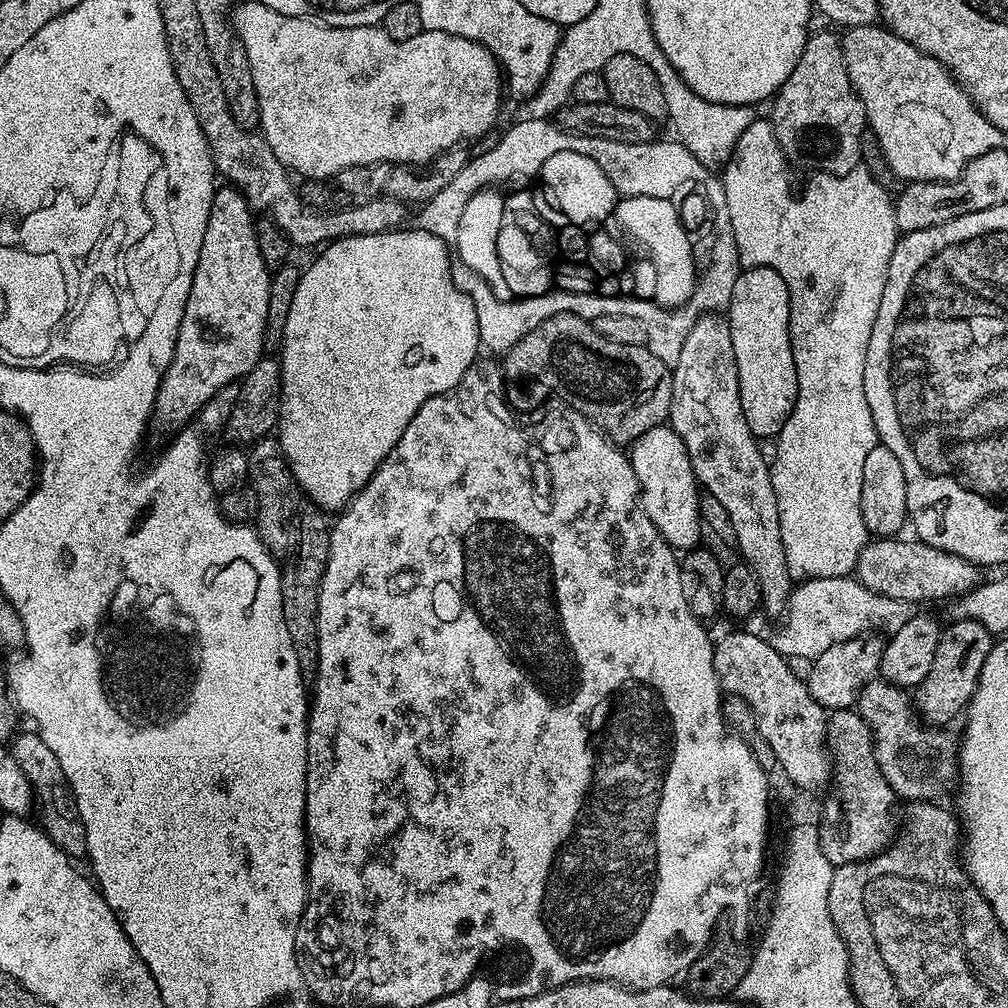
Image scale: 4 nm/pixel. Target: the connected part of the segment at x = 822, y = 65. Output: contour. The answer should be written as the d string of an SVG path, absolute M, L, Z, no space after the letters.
M813 31L794 74L786 78L770 104L772 129L789 165L816 168L812 170L829 176L845 176L861 167L860 139L866 131L864 107L852 88L840 41L832 32Z

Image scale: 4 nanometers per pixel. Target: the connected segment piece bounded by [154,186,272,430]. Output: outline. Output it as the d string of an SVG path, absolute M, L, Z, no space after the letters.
M217 187L172 361L156 392L155 423L169 424L172 430L187 425L184 423L222 386L237 383L262 359L271 281L258 250L254 213L246 198L234 187Z

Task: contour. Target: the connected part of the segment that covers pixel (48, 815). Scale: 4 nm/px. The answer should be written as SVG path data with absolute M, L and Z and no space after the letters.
M17 735L11 741L10 751L16 759L16 765L22 770L22 774L26 774L26 778L32 783L34 804L38 812L40 808L39 827L44 835L50 838L50 842L58 846L58 850L65 852L69 858L87 857L86 832L76 809L76 801L72 799L72 794L65 785L62 766L58 758L54 758L54 750L50 750L50 746L42 743L39 735L31 735Z

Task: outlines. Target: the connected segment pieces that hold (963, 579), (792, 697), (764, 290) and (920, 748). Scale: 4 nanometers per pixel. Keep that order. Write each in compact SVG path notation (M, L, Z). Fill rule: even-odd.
M872 538L864 545L854 573L855 579L886 598L902 598L913 606L923 600L944 600L964 595L981 583L982 572L977 565L949 552L923 544L918 538Z
M747 630L728 632L721 640L715 641L714 670L718 674L721 689L727 695L744 698L754 710L754 718L758 718L758 730L766 742L770 742L770 750L774 750L779 771L799 788L813 790L829 783L832 779L832 761L828 751L828 718L829 713L814 698L810 698L810 690L803 679L796 677L789 661L776 649L768 645L763 635Z
M744 268L732 281L732 297L726 309L730 338L734 342L734 358L738 370L738 390L742 402L742 414L746 414L746 426L753 436L779 437L798 398L798 374L794 366L792 339L790 338L790 294L782 274L769 268Z
M874 678L860 690L860 697L856 699L855 707L860 717L870 726L872 731L872 753L878 762L878 770L882 770L882 778L896 792L901 801L926 800L939 801L939 796L944 796L948 791L953 791L958 780L958 740L948 733L944 726L929 726L920 719L914 700L905 689L897 684L889 684L883 678Z

